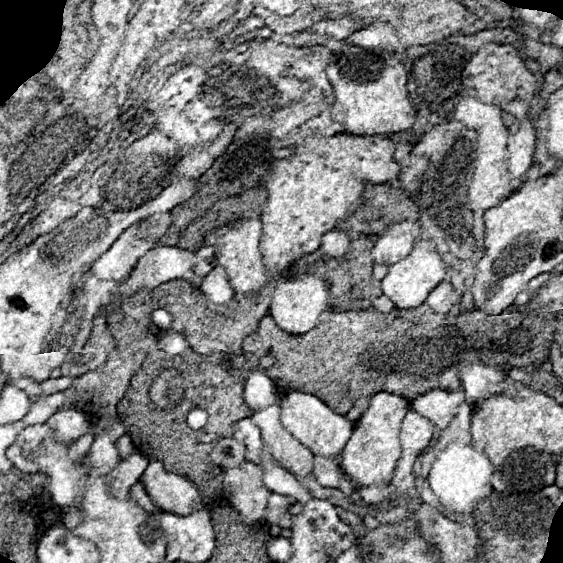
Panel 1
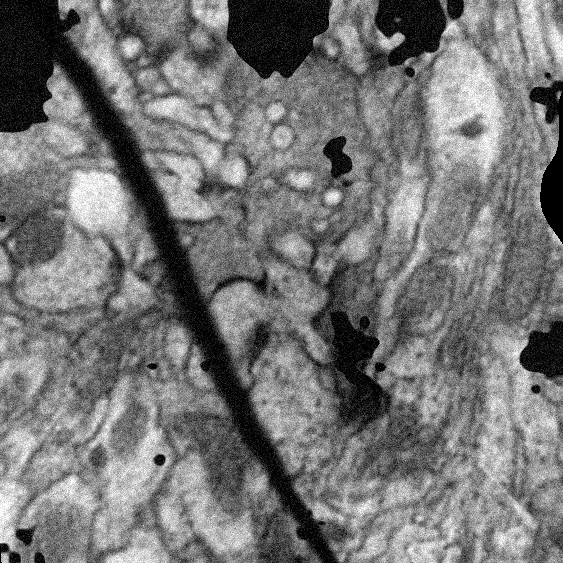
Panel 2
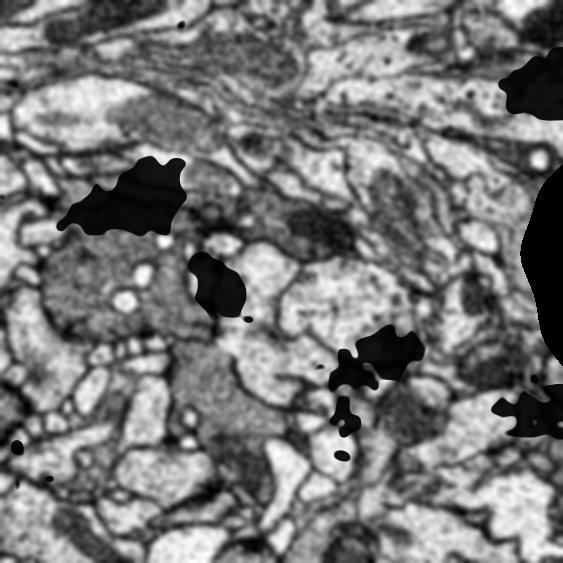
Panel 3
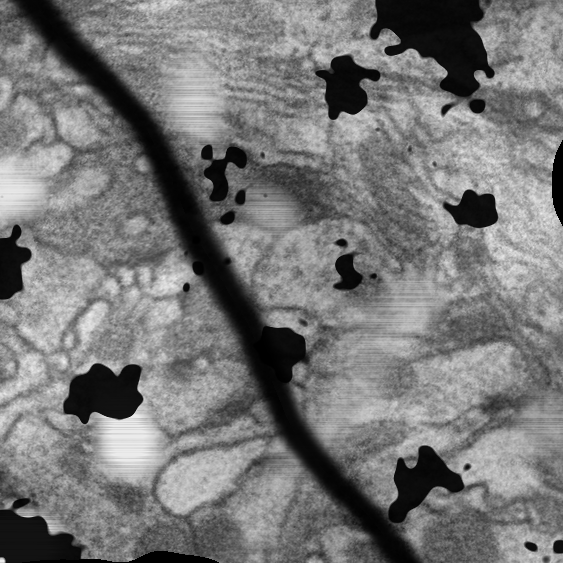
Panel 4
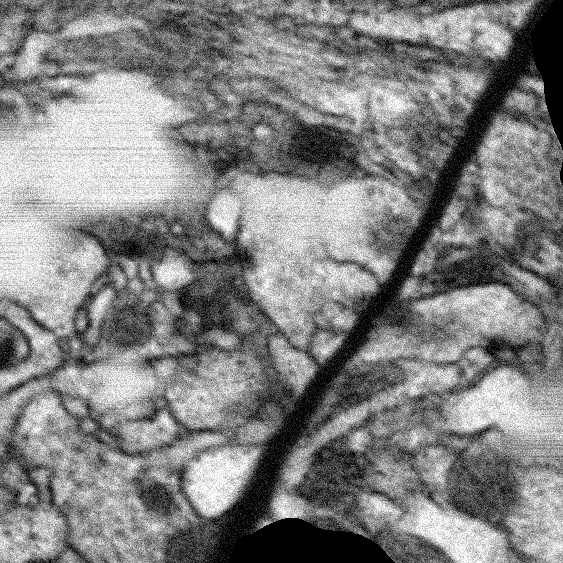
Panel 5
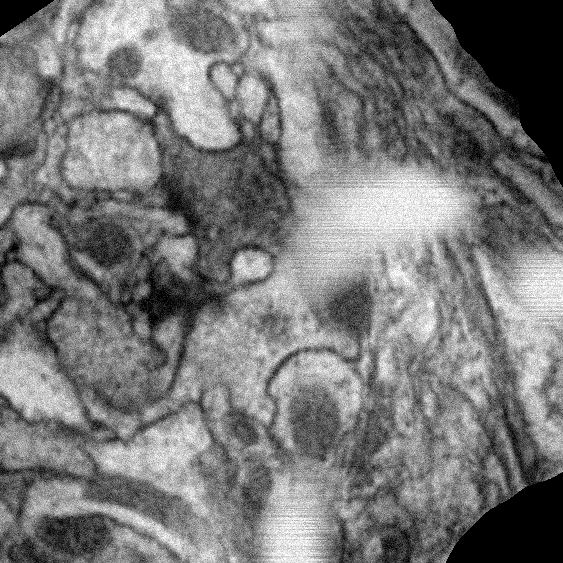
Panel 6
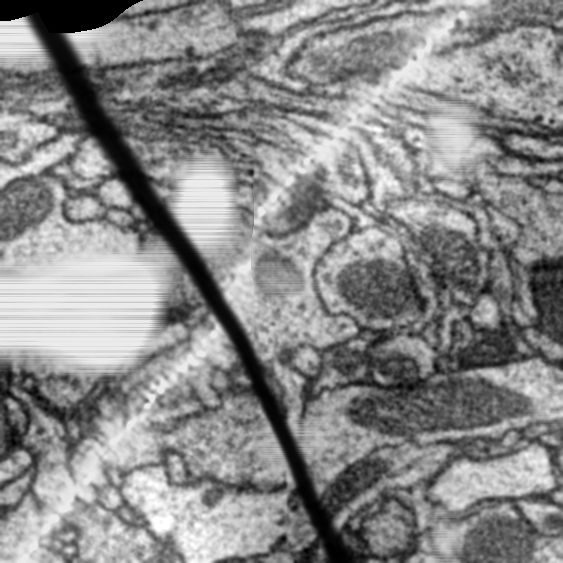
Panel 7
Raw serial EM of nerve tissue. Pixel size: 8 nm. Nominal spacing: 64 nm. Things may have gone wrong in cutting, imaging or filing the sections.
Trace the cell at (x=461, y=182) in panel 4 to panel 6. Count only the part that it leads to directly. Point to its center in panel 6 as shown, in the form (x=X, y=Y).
(x=429, y=406)

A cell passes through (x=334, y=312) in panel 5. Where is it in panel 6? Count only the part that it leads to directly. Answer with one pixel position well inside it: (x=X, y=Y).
(x=215, y=401)

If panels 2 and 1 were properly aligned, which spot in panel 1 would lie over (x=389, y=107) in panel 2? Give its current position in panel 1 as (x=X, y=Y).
(x=104, y=364)

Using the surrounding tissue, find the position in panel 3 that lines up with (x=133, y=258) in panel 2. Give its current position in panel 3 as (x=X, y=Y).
(x=237, y=529)

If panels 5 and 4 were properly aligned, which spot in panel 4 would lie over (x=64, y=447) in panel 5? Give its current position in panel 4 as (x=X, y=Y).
(x=49, y=462)

